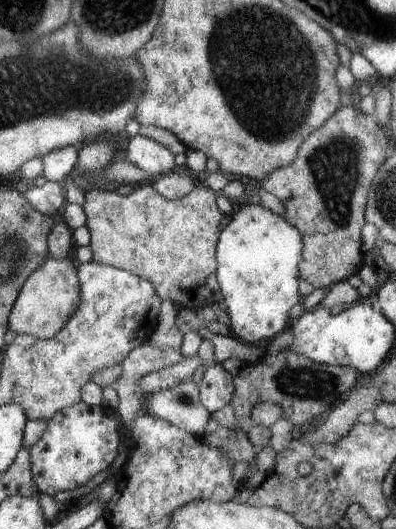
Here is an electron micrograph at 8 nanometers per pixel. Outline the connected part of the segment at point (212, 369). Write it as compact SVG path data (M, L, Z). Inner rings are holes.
M217 362L206 365L206 371L199 383L199 399L211 415L231 403L233 379L231 373L223 368L223 364Z

